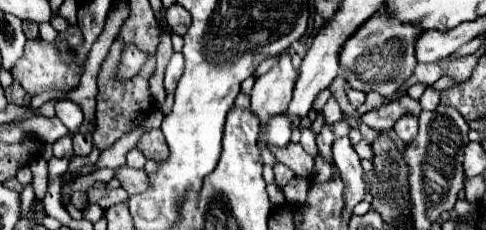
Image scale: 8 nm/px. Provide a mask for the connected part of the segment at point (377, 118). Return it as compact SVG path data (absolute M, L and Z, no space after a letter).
M408 94L400 99L380 108L365 113L361 116L363 123L369 127L383 131L394 127L394 124L403 115L412 114L419 117L422 108L419 101L412 99Z

